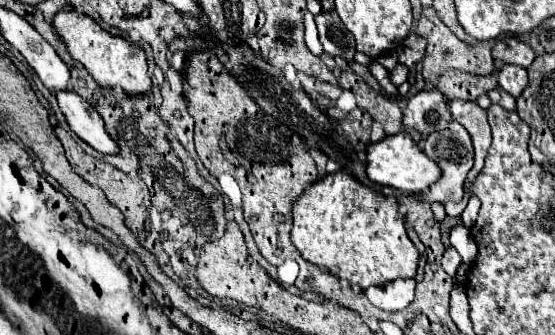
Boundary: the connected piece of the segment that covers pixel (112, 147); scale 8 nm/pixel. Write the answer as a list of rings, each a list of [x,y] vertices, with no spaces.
[[[59,91],[57,101],[59,101],[59,107],[61,107],[71,131],[77,133],[79,139],[83,139],[95,151],[111,153],[111,155],[117,153],[117,145],[107,135],[107,131],[103,127],[103,119],[93,109],[93,105],[89,105],[75,91]]]

